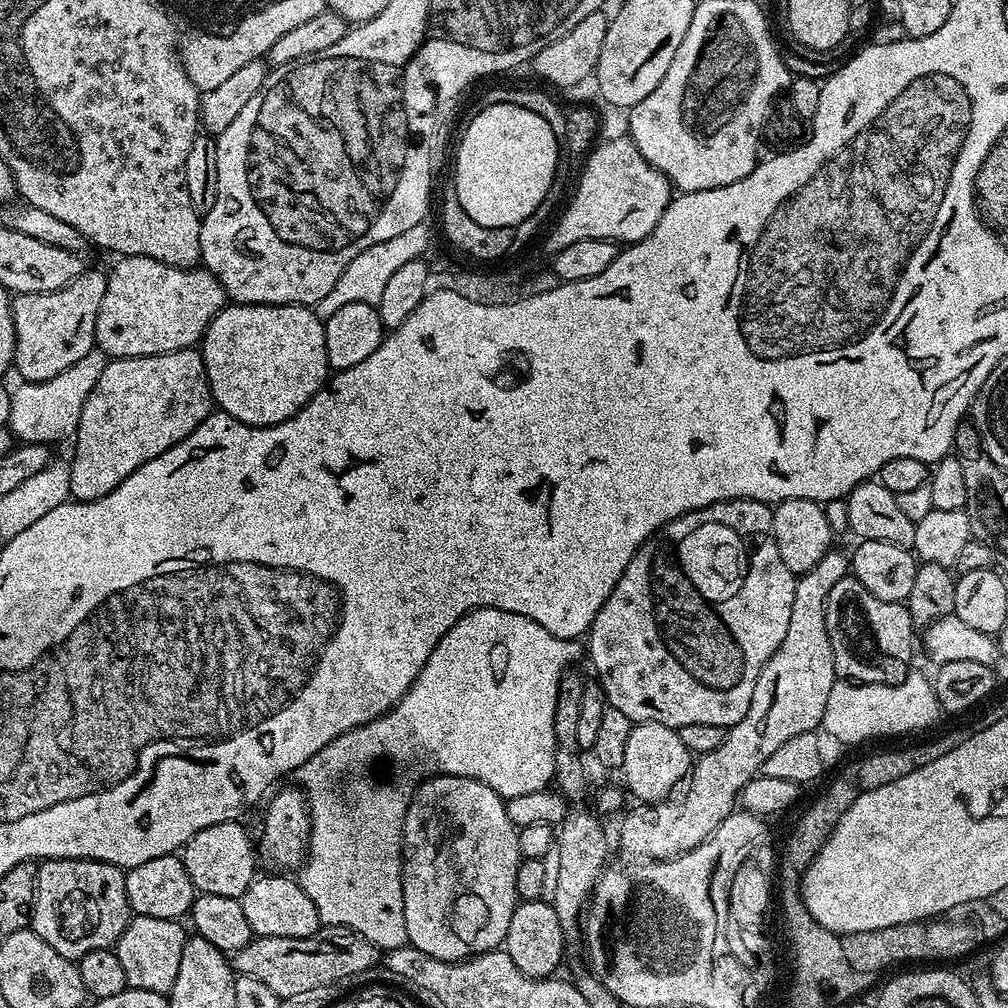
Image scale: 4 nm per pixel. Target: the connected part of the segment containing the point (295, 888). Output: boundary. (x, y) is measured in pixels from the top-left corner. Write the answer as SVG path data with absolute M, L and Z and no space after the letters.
M272 874L276 876L257 875L256 879L239 897L242 914L250 924L253 937L273 936L274 938L306 938L315 936L321 931L320 915L310 902L306 890L288 874Z

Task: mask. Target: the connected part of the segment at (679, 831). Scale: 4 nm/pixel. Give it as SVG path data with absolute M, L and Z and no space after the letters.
M829 550L814 570L797 579L786 638L782 638L782 646L774 650L758 674L750 710L746 710L742 722L727 729L724 741L714 750L695 757L679 794L654 804L636 806L640 808L629 807L623 813L620 844L636 855L633 857L670 860L694 850L724 819L737 811L736 804L738 808L744 788L754 777L761 775L766 758L770 758L778 746L790 742L797 734L816 732L821 727L826 698L838 680L830 638L826 634L826 598L830 590L834 590L834 582L850 572L849 557L836 551Z

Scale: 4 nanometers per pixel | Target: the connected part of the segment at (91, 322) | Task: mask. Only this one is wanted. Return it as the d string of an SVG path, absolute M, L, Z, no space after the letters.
M86 270L80 276L71 280L64 288L59 288L53 292L22 292L19 293L12 300L12 321L14 322L14 330L16 331L16 345L12 351L12 364L14 365L14 372L16 372L21 377L21 381L30 384L41 384L46 382L50 378L54 378L58 374L68 371L69 368L74 366L74 362L78 362L83 356L90 351L93 351L94 345L96 343L96 312L100 308L100 303L102 302L102 294L106 294L106 282L108 281L107 275L102 271L92 272L92 270Z

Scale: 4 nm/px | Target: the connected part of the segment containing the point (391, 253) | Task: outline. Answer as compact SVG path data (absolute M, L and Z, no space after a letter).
M427 223L410 226L410 230L402 230L402 234L398 234L394 238L390 238L386 242L378 242L374 246L362 250L362 254L358 254L358 258L354 258L350 262L350 266L346 266L346 270L342 270L338 282L334 282L334 290L330 290L330 294L326 294L326 298L322 298L315 304L316 315L327 318L330 314L334 314L334 310L338 310L350 302L366 302L367 304L379 302L386 281L405 262L419 259L425 255L424 251L428 248L428 227Z

